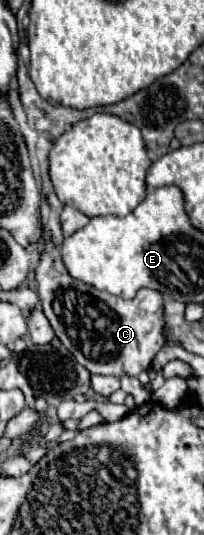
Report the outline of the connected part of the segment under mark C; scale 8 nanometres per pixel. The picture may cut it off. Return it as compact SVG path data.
M51 239L45 241L41 251L35 281L43 313L49 319L55 335L73 353L77 363L91 373L115 377L139 375L151 367L153 357L165 345L163 297L159 291L141 289L133 299L121 299L89 287L65 271L59 245L55 245Z

